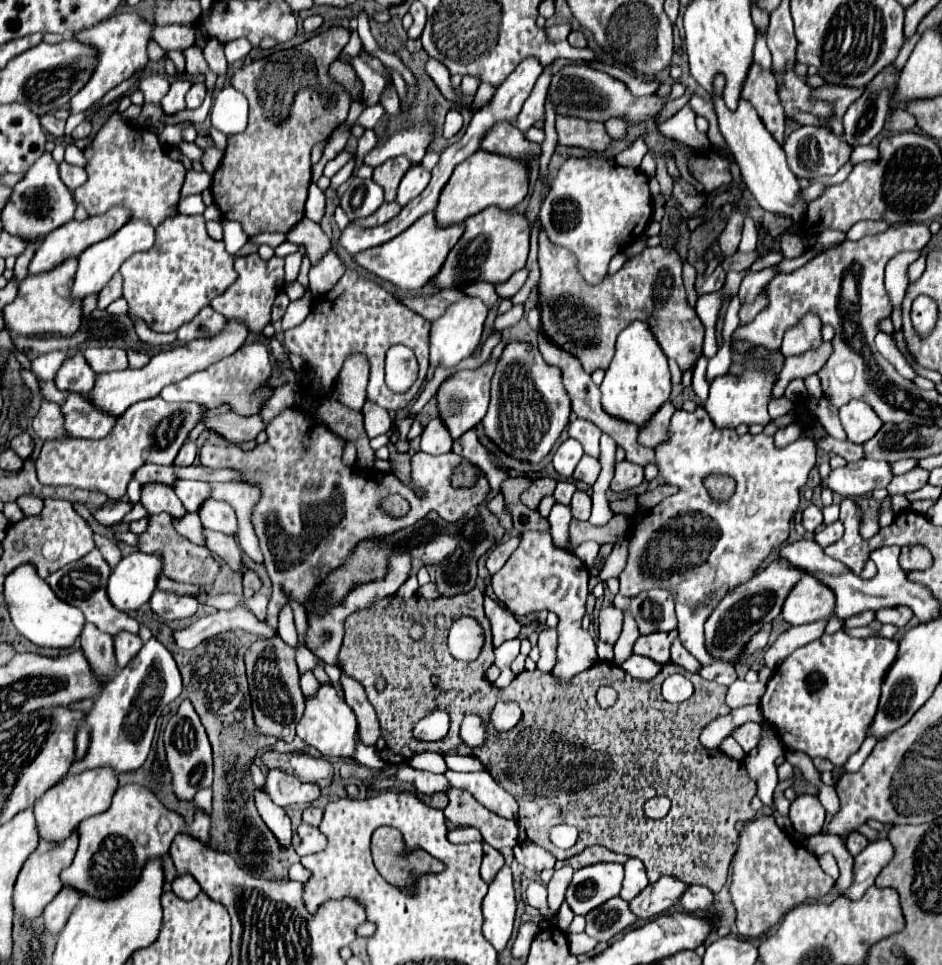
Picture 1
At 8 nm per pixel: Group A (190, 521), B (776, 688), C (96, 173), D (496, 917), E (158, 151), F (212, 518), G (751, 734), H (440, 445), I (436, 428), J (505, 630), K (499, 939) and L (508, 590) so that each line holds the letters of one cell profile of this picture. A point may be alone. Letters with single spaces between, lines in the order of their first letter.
A
B
C E
D K
F
G
H I
J
L

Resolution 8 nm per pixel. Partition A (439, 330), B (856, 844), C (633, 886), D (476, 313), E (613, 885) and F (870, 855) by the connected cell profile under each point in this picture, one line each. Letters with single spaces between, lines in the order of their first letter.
A D
B
C
E
F

